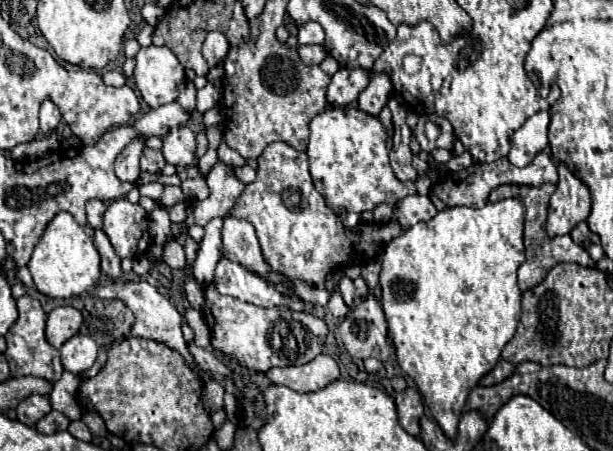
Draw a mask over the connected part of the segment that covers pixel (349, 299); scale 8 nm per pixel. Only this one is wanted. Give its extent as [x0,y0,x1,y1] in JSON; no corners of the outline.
[340,277,355,307]

